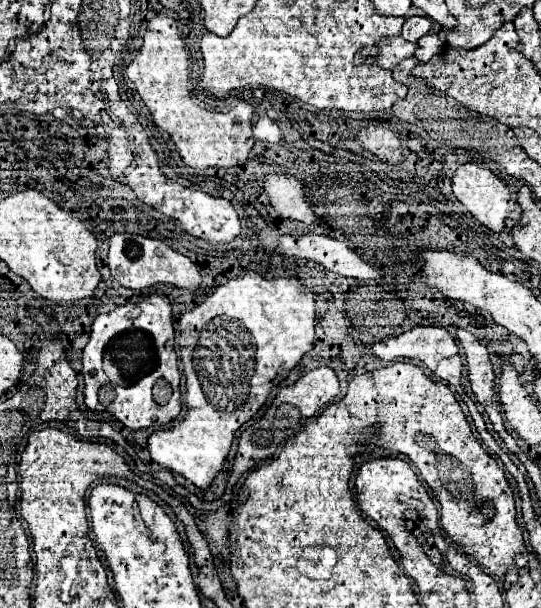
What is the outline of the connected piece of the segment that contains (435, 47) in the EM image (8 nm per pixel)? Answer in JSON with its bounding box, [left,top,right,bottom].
[414,34,444,62]

